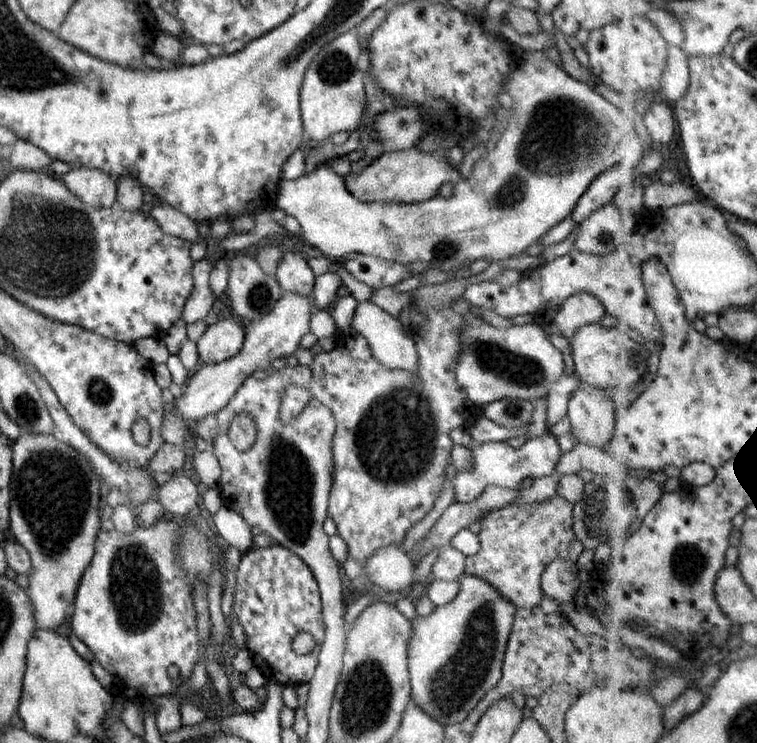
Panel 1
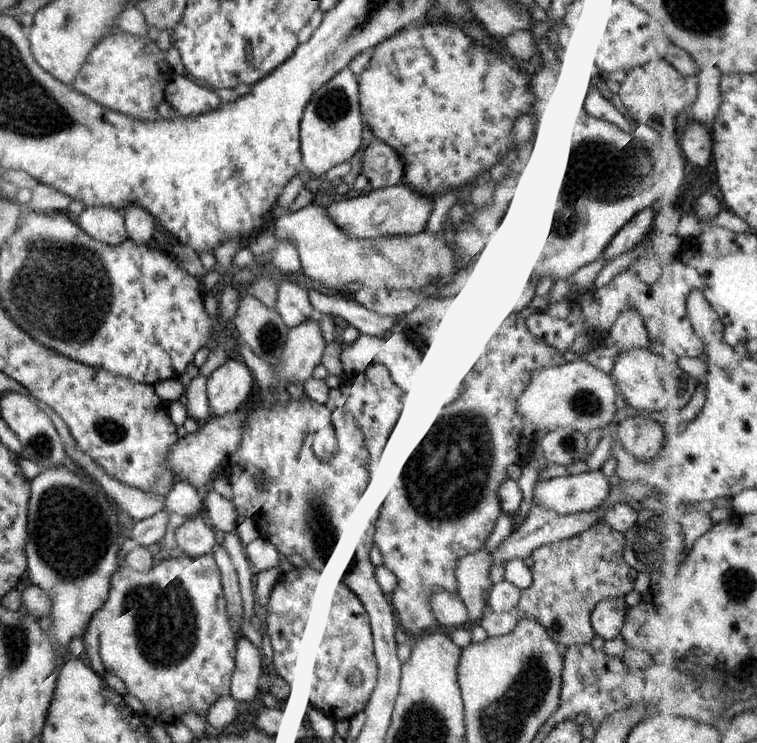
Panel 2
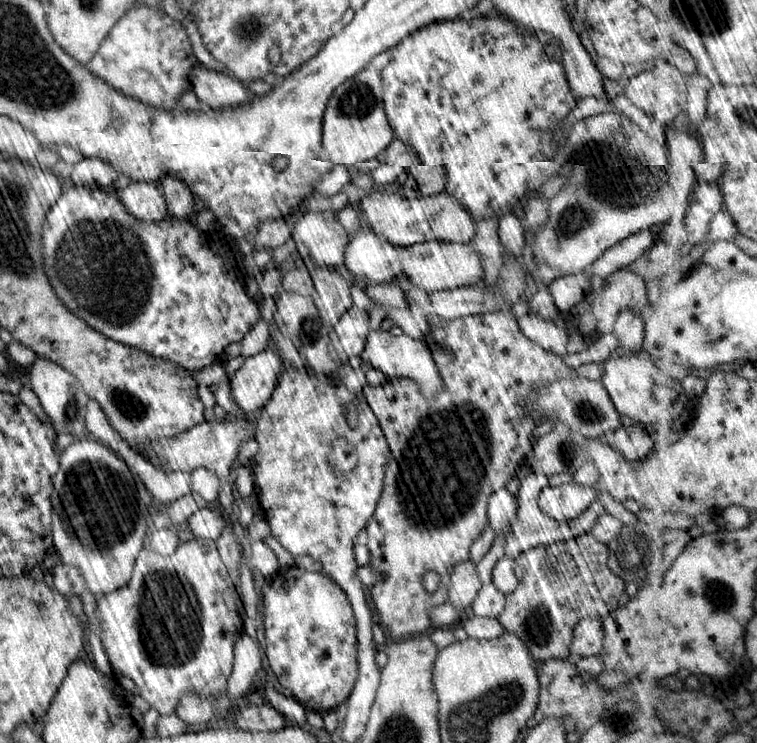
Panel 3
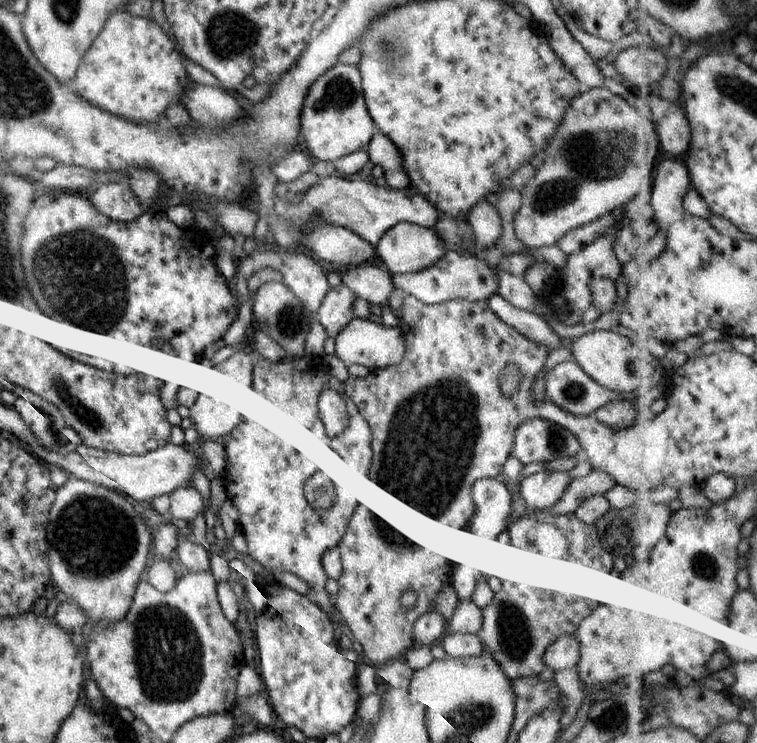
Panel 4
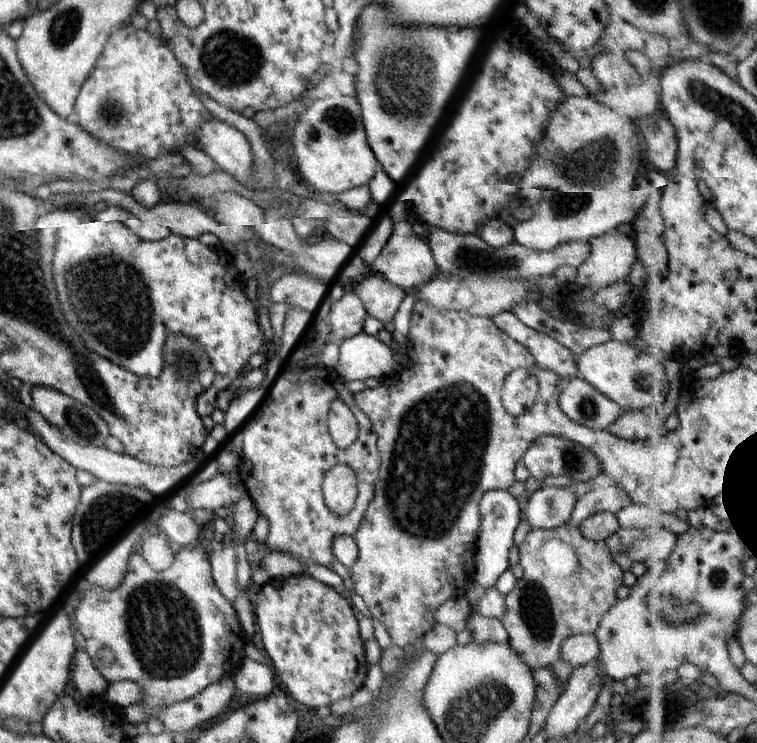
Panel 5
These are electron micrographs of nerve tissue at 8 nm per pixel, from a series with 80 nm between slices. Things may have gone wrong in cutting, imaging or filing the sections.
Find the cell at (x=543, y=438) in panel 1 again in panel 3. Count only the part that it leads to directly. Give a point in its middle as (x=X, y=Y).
(x=561, y=504)

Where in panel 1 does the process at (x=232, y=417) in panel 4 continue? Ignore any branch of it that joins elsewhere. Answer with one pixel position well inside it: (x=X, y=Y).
(x=223, y=341)

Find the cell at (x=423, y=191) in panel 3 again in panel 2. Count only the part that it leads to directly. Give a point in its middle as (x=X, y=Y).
(x=379, y=164)

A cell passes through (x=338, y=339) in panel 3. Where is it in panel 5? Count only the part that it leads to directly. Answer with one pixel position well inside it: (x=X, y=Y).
(x=346, y=318)

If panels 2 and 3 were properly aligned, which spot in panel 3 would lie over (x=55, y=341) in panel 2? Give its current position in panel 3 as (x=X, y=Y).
(x=89, y=319)

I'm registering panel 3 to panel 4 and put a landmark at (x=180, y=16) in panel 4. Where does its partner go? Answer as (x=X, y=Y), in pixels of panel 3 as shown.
(x=201, y=12)

